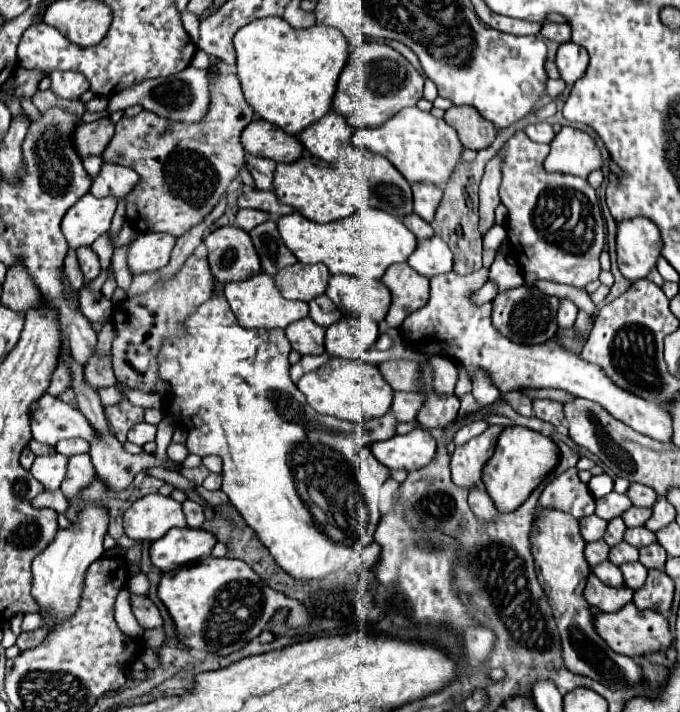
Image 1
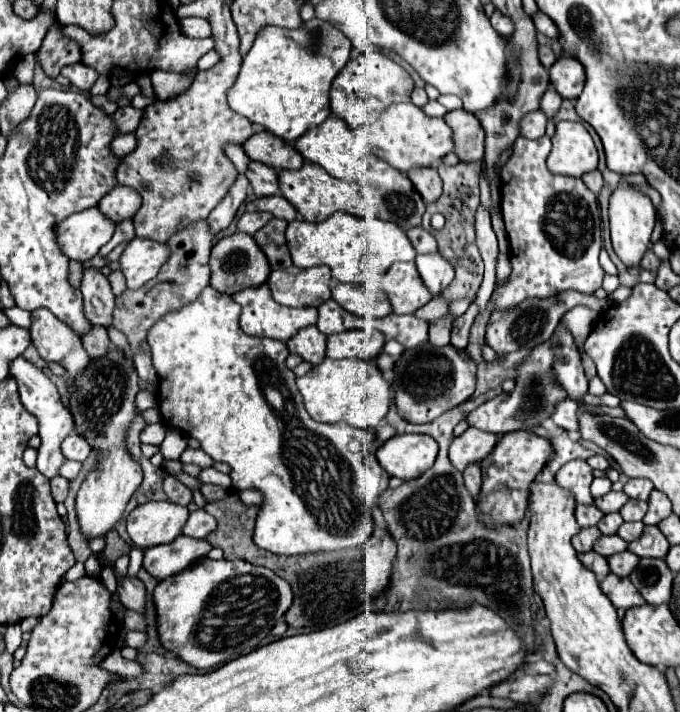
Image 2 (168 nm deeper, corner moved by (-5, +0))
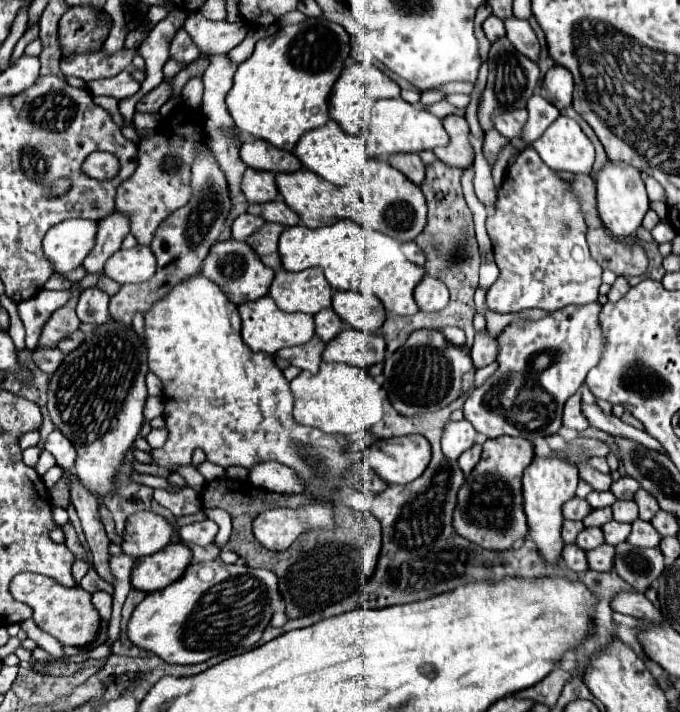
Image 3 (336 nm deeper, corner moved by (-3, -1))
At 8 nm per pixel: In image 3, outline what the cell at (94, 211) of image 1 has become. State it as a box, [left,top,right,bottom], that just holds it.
[44,218,98,274]

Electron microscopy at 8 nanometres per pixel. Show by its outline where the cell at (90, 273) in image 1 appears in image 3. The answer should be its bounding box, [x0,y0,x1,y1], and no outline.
[76,286,110,326]

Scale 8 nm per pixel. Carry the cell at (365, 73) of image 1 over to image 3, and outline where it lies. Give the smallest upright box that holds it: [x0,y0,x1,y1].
[330,62,400,136]

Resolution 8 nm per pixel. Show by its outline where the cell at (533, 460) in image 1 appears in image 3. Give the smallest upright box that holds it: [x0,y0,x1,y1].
[454,436,534,550]

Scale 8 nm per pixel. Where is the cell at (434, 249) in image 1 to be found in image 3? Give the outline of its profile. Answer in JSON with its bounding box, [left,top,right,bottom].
[414,274,448,312]

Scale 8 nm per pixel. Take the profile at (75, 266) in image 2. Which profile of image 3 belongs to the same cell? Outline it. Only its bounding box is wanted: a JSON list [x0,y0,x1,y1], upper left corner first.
[44,274,70,290]

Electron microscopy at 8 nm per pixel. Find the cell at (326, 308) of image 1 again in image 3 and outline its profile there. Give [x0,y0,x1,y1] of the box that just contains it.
[314,308,344,342]

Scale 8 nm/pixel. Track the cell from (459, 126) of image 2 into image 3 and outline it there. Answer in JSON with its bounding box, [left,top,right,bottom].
[434,116,474,168]

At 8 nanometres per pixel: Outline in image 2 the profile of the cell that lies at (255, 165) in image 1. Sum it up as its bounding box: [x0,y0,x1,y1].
[246,161,278,197]

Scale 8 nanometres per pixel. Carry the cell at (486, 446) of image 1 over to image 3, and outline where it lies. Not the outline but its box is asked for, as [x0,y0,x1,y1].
[442,420,478,460]

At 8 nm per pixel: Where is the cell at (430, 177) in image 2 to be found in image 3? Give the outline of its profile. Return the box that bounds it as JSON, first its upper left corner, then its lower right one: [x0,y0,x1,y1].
[388,154,426,186]

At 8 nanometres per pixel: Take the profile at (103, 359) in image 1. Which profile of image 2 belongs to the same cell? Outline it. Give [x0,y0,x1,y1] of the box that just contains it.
[82,325,110,359]

